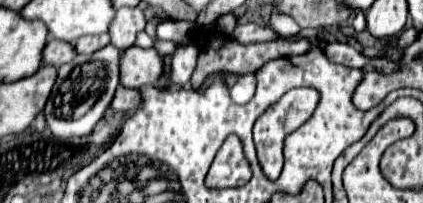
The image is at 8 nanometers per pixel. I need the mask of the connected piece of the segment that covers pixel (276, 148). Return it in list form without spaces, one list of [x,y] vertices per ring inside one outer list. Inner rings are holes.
[[[295,88],[289,94],[285,94],[279,102],[275,102],[265,114],[261,114],[261,118],[257,118],[255,128],[253,128],[253,140],[257,146],[257,156],[259,156],[261,168],[271,180],[275,180],[281,174],[285,138],[311,118],[311,114],[315,112],[315,108],[319,104],[319,98],[321,98],[321,94],[315,88]]]

